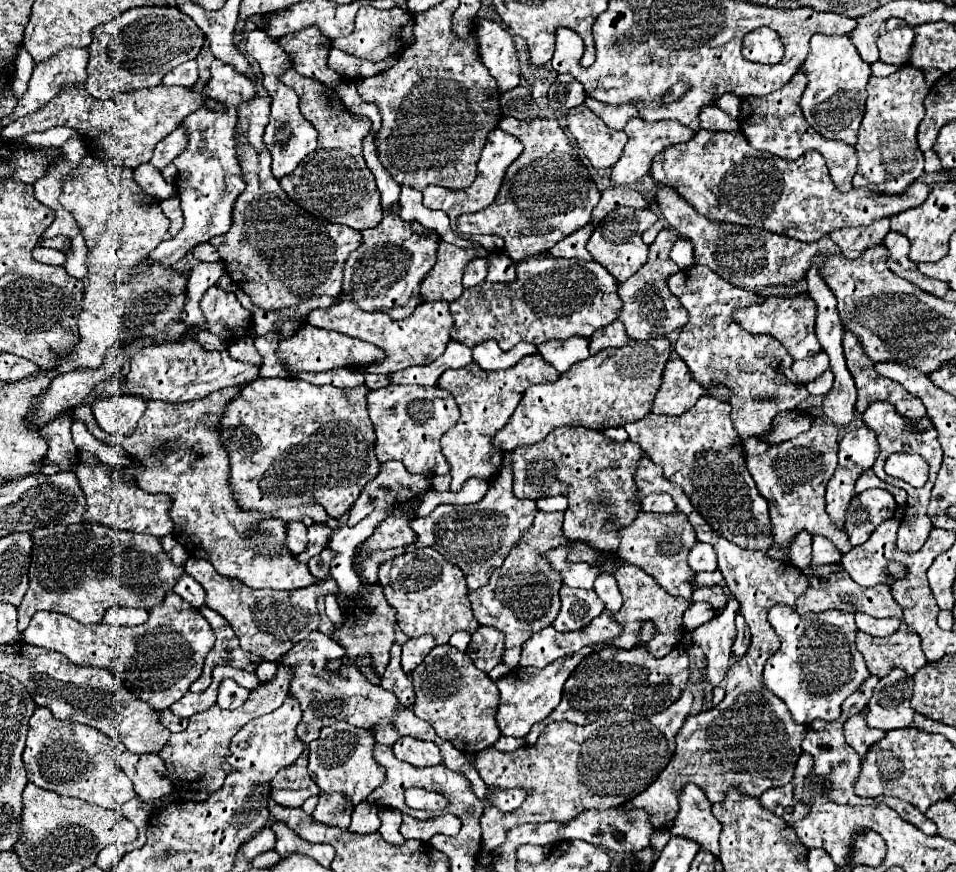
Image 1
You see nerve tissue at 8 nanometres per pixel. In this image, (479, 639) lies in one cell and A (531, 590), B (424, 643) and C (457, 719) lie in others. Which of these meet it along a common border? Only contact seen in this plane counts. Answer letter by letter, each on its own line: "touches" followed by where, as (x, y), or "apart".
A: touches (502, 637)
B: apart
C: touches (475, 664)

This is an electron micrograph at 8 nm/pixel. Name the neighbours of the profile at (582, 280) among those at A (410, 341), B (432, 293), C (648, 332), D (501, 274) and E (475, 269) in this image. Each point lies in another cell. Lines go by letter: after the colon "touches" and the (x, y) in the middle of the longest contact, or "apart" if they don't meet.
A: touches (453, 320)
B: touches (459, 297)
C: touches (618, 299)
D: touches (505, 283)
E: touches (476, 284)

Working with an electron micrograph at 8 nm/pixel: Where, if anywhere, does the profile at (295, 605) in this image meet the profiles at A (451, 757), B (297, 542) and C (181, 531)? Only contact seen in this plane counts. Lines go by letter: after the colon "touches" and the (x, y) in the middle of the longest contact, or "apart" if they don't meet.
A: touches (295, 645)
B: apart
C: touches (245, 583)

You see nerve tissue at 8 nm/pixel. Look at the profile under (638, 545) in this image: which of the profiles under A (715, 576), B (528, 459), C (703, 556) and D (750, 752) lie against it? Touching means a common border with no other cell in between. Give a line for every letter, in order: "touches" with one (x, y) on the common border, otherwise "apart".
A: touches (690, 580)
B: touches (623, 525)
C: touches (687, 559)
D: touches (689, 522)

